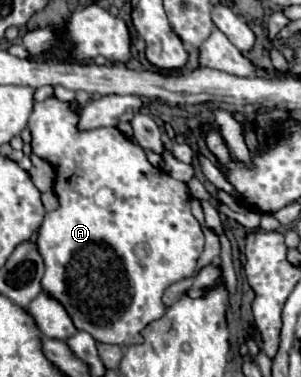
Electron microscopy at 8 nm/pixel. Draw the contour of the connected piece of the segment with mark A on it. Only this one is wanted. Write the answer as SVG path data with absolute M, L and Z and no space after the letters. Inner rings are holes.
M55 95L35 103L29 117L29 131L33 137L31 149L37 157L55 167L53 191L59 199L59 207L45 213L37 233L37 251L45 263L41 287L65 307L79 331L87 331L97 343L129 347L143 343L141 329L165 315L165 289L195 273L205 237L199 221L191 215L191 197L183 181L177 181L163 169L153 167L145 149L131 143L117 127L79 131L77 121L77 107L59 101ZM101 187L115 193L115 201L109 207L93 205L93 197Z

